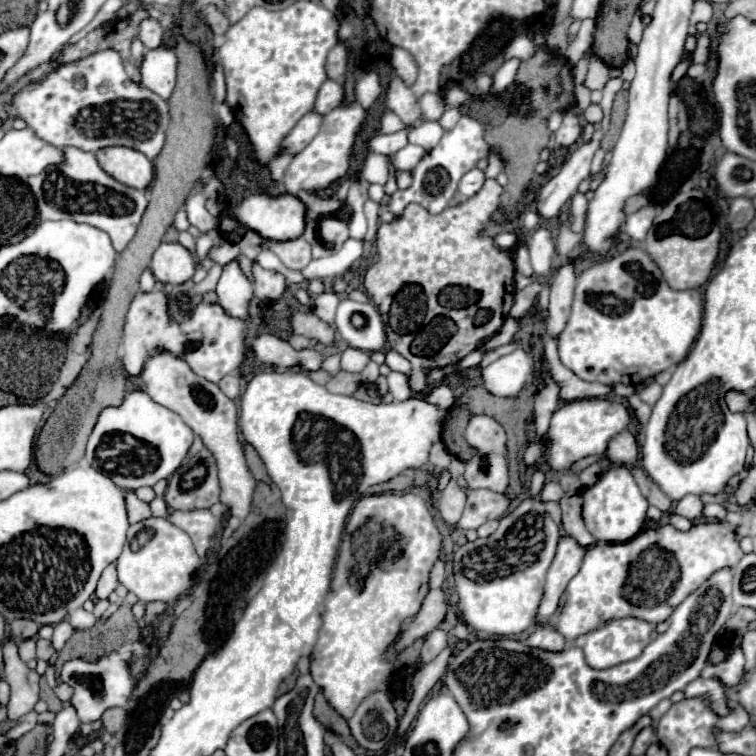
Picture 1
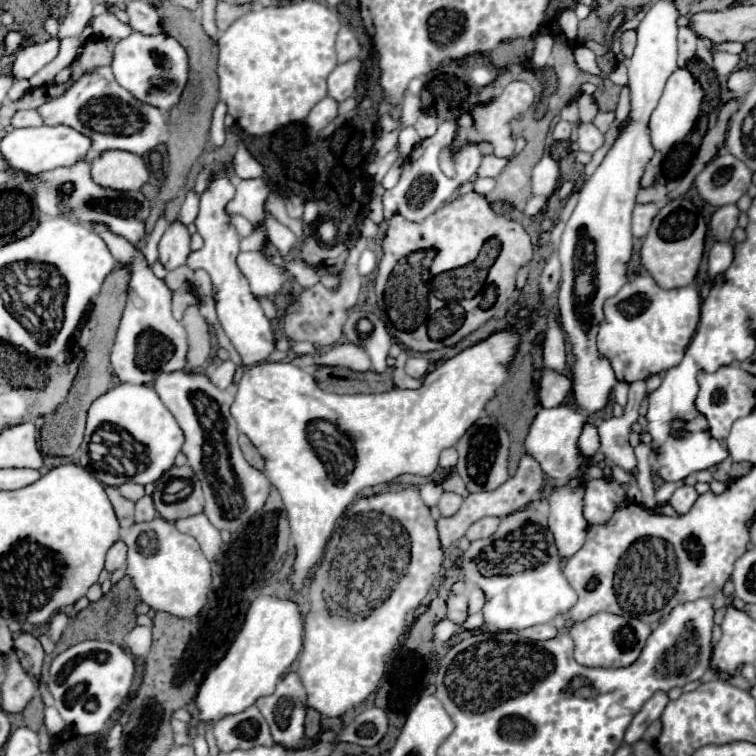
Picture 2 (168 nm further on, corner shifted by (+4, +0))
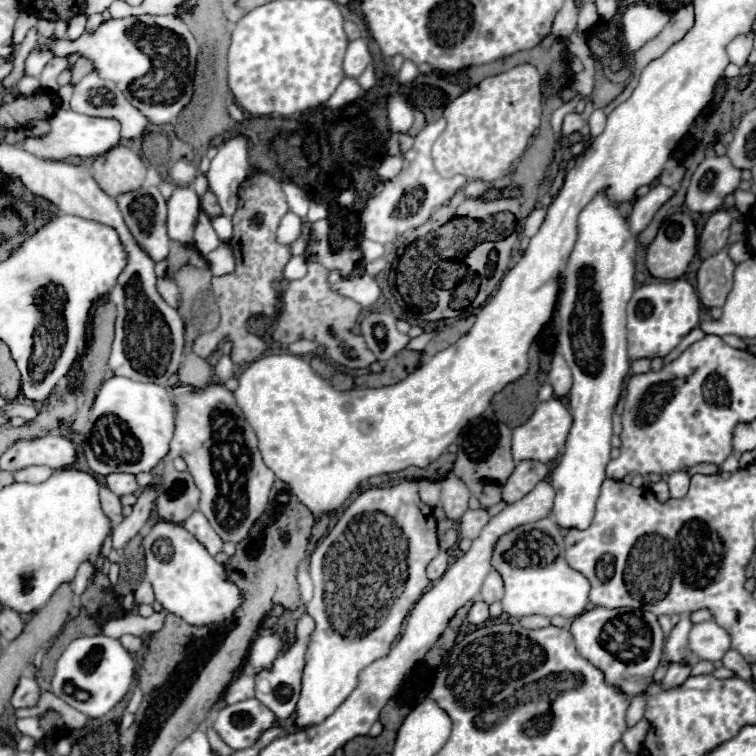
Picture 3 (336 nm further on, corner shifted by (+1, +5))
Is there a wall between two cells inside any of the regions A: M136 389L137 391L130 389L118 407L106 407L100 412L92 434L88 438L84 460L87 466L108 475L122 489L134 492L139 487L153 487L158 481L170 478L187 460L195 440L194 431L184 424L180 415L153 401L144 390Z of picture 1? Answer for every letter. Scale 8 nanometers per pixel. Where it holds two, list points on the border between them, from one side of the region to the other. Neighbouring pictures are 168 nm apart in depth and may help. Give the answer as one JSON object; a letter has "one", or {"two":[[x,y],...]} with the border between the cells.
{"A":"one"}

